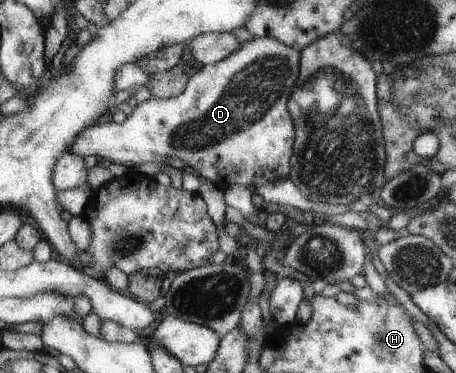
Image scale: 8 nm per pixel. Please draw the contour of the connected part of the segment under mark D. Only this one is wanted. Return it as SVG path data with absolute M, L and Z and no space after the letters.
M259 37L254 38L251 41L243 41L243 44L233 52L216 63L202 66L201 69L195 71L192 77L187 81L186 87L181 94L168 99L149 98L139 102L137 106L131 108L132 112L127 115L127 119L122 124L117 123L104 123L100 125L98 122L91 126L85 127L85 130L81 130L77 134L75 140L71 140L71 146L69 146L69 152L71 154L79 154L81 158L86 156L98 156L103 157L106 160L115 162L115 164L122 164L128 167L135 166L137 164L147 164L147 162L155 162L165 160L165 158L179 158L183 160L186 166L186 170L197 175L203 181L213 182L220 188L225 189L230 186L244 186L252 193L257 193L257 190L261 186L267 186L267 182L275 184L275 182L283 182L285 178L289 178L290 160L293 154L293 145L295 140L295 128L291 113L289 112L287 101L292 94L293 87L295 86L298 72L300 67L300 51L283 44L275 40L275 38Z

